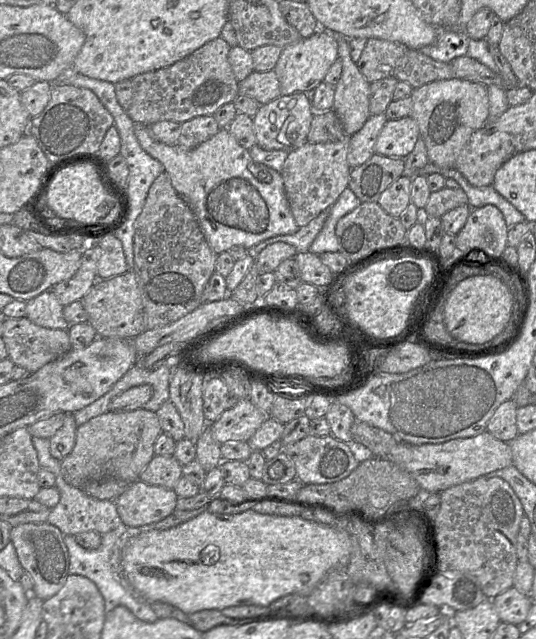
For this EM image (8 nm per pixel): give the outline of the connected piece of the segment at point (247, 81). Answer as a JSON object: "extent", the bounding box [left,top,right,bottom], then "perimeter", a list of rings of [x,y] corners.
{"extent":[238,70,281,105],"perimeter":[[[273,70],[254,71],[238,82],[238,95],[251,97],[260,105],[265,105],[281,96],[280,83]]]}

